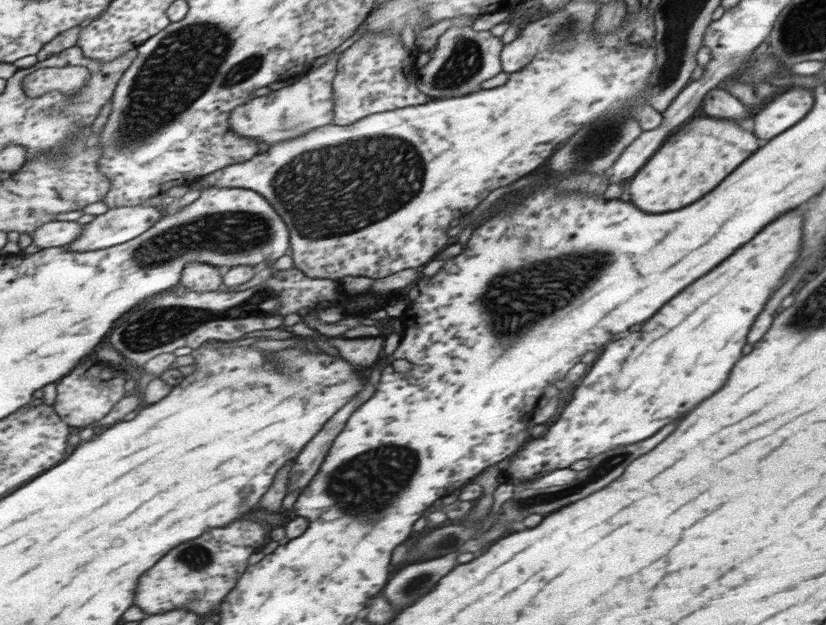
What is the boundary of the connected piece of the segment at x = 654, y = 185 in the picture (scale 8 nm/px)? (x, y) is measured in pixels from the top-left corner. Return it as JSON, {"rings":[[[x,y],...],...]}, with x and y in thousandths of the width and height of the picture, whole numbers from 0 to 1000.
{"rings":[[[837,192],[817,218],[786,253],[786,259],[764,285],[762,310],[764,326],[771,326],[776,339],[812,339],[822,336],[851,310],[863,304],[883,275],[887,275],[907,246],[912,246],[924,227],[919,227],[907,208],[897,208],[890,192]]]}

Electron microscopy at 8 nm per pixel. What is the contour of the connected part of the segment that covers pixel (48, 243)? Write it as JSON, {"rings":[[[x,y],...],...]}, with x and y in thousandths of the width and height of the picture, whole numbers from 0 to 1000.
{"rings":[[[68,354],[57,355],[47,363],[42,373],[38,374],[39,392],[50,398],[62,395],[81,395],[88,389],[103,366],[103,358],[94,358],[92,354]]]}

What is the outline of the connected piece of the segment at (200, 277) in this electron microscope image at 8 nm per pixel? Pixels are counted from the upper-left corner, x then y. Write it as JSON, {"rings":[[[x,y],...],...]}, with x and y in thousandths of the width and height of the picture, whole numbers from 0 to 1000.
{"rings":[[[231,419],[222,435],[219,453],[234,467],[258,467],[271,454],[271,432],[248,419]]]}

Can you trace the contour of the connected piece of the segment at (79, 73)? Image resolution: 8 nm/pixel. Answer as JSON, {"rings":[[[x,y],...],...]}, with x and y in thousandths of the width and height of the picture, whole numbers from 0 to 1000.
{"rings":[[[100,106],[59,107],[40,114],[40,118],[30,125],[29,142],[40,157],[62,146],[91,152],[103,139],[108,123],[110,112]]]}

